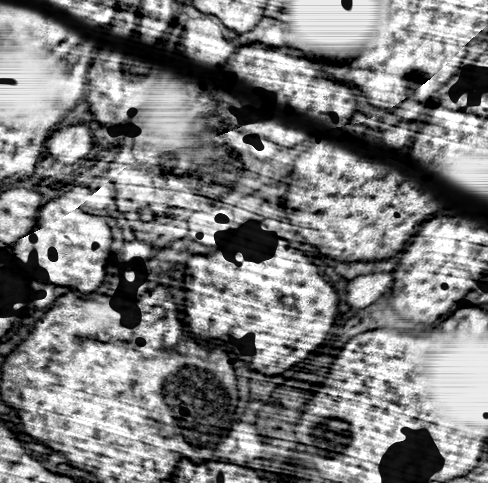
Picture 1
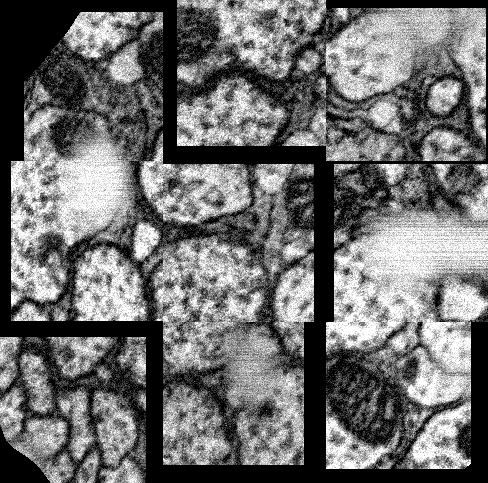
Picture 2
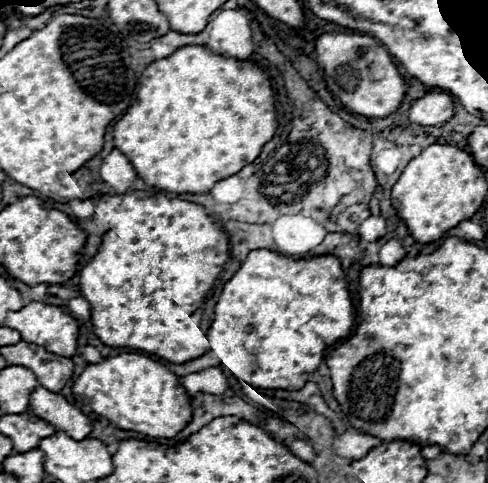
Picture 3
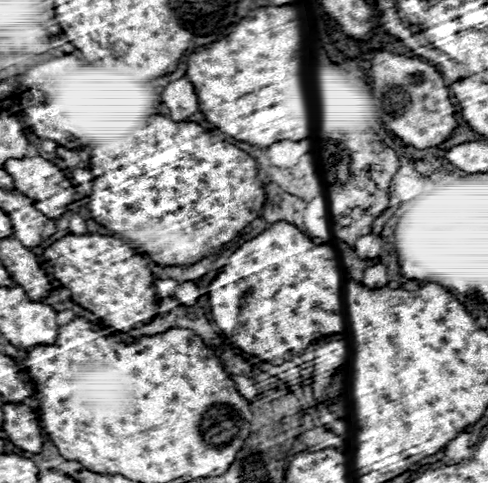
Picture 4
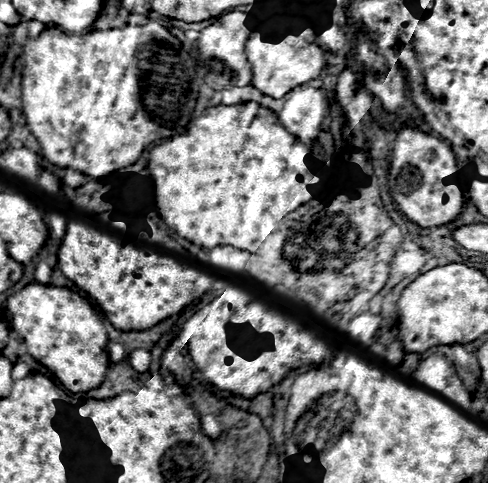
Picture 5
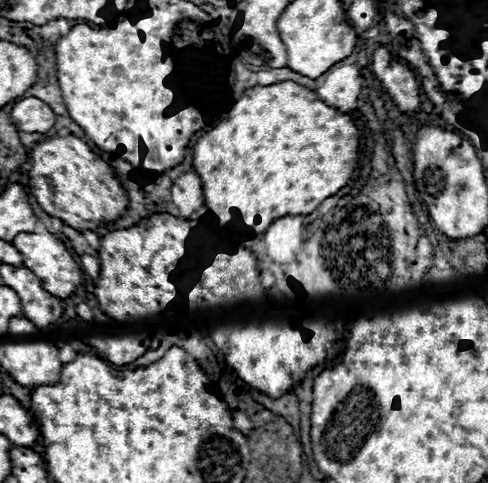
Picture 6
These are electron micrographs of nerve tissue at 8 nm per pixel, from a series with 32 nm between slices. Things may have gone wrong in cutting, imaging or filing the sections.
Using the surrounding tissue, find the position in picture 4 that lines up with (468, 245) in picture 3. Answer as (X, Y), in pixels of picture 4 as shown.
(448, 296)

